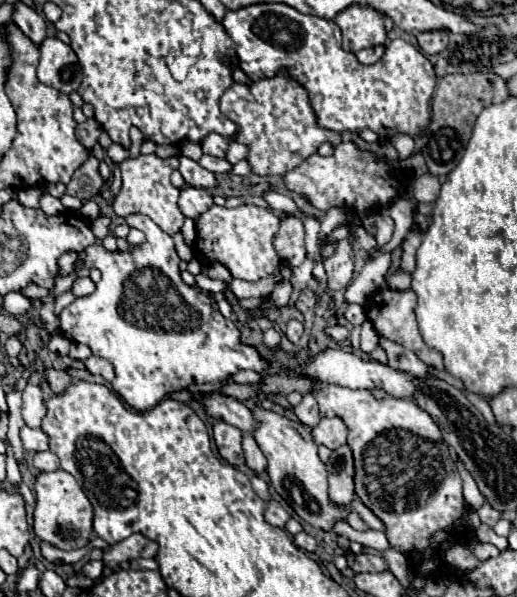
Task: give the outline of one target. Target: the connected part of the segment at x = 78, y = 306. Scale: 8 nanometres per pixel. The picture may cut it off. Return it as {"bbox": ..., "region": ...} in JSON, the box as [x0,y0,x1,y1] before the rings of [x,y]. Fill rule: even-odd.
{"bbox":[61,215,267,411],"region":[[[147,215],[145,237],[147,241],[131,253],[107,255],[99,245],[85,249],[87,267],[97,267],[101,281],[93,295],[79,297],[63,309],[61,333],[113,363],[113,391],[137,411],[151,409],[165,395],[187,389],[191,383],[219,383],[241,369],[265,371],[267,363],[253,347],[239,341],[237,325],[221,317],[211,297],[181,281],[181,259],[173,239]]]}

